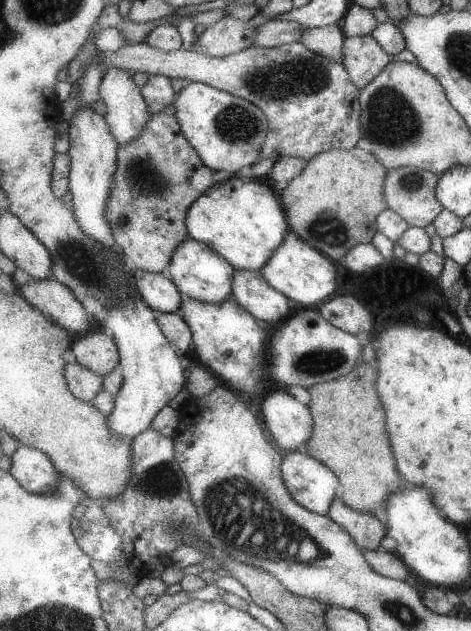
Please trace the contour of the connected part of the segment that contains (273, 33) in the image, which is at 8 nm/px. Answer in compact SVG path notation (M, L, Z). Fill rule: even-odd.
M271 20L260 25L255 33L255 46L265 48L281 47L288 43L300 42L305 25L295 21Z

